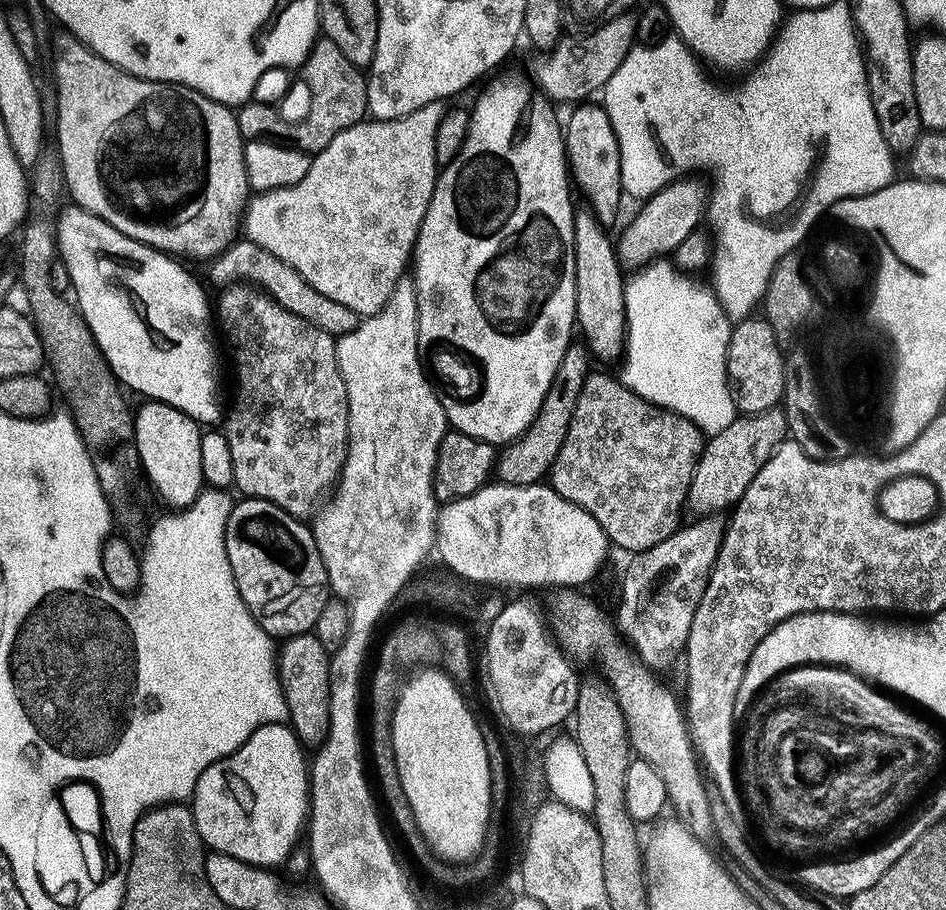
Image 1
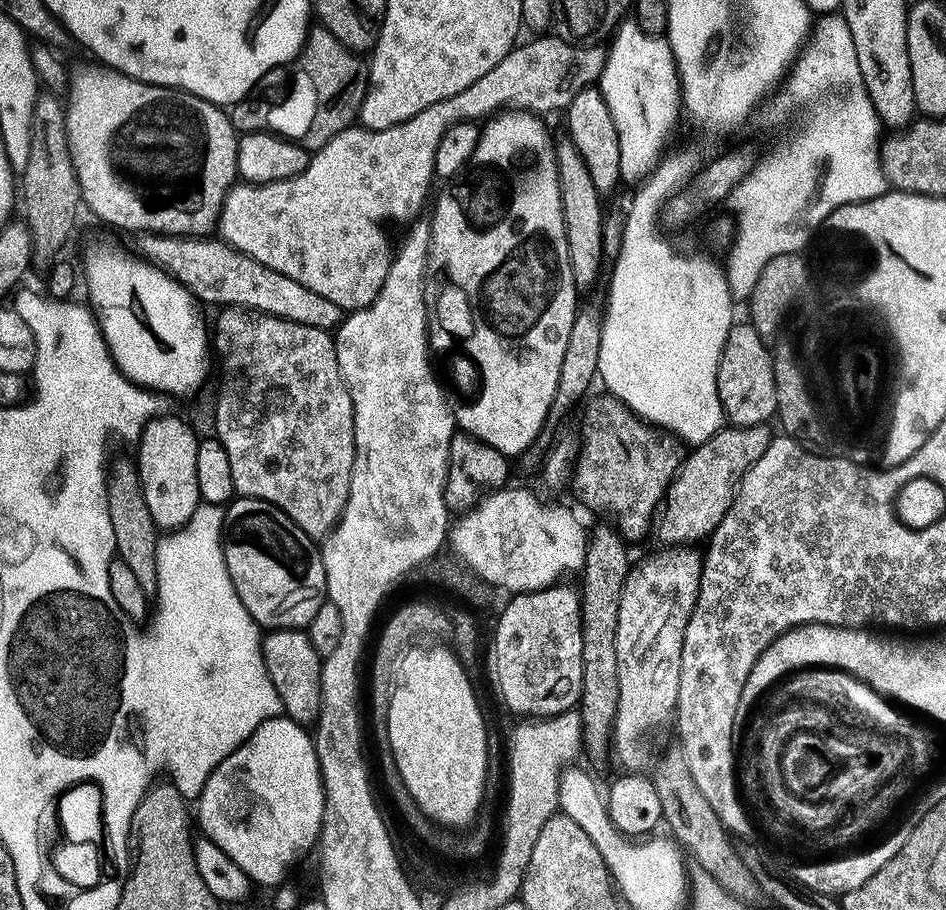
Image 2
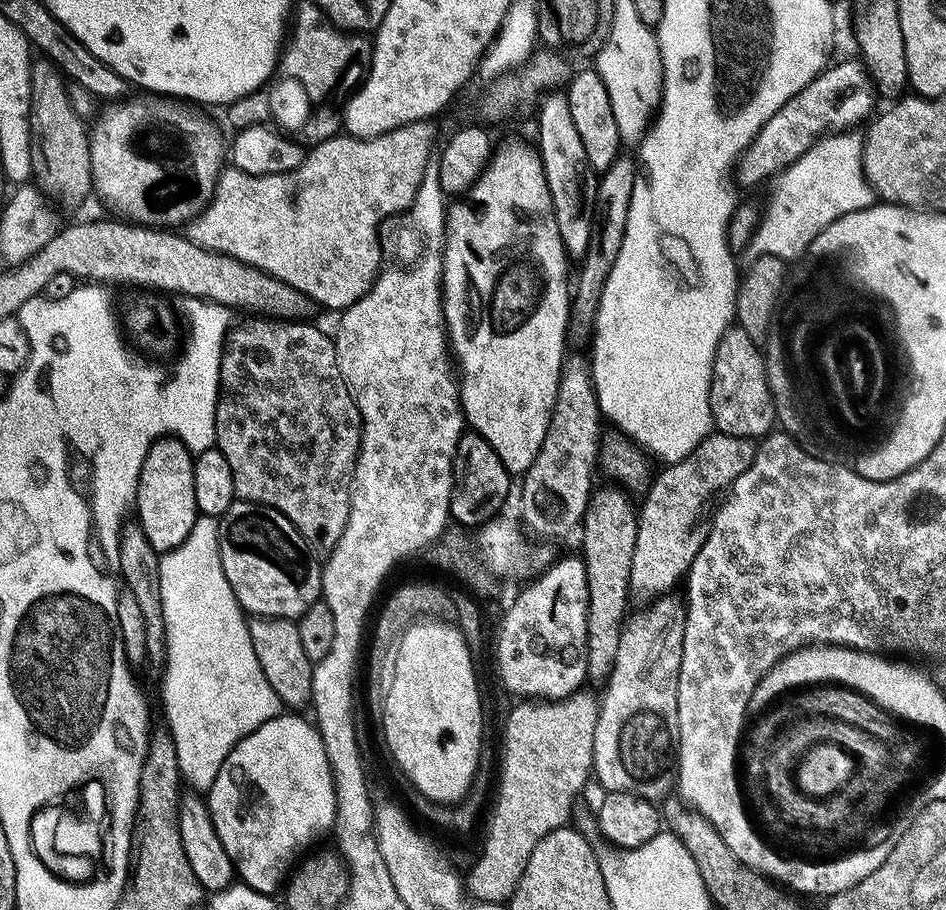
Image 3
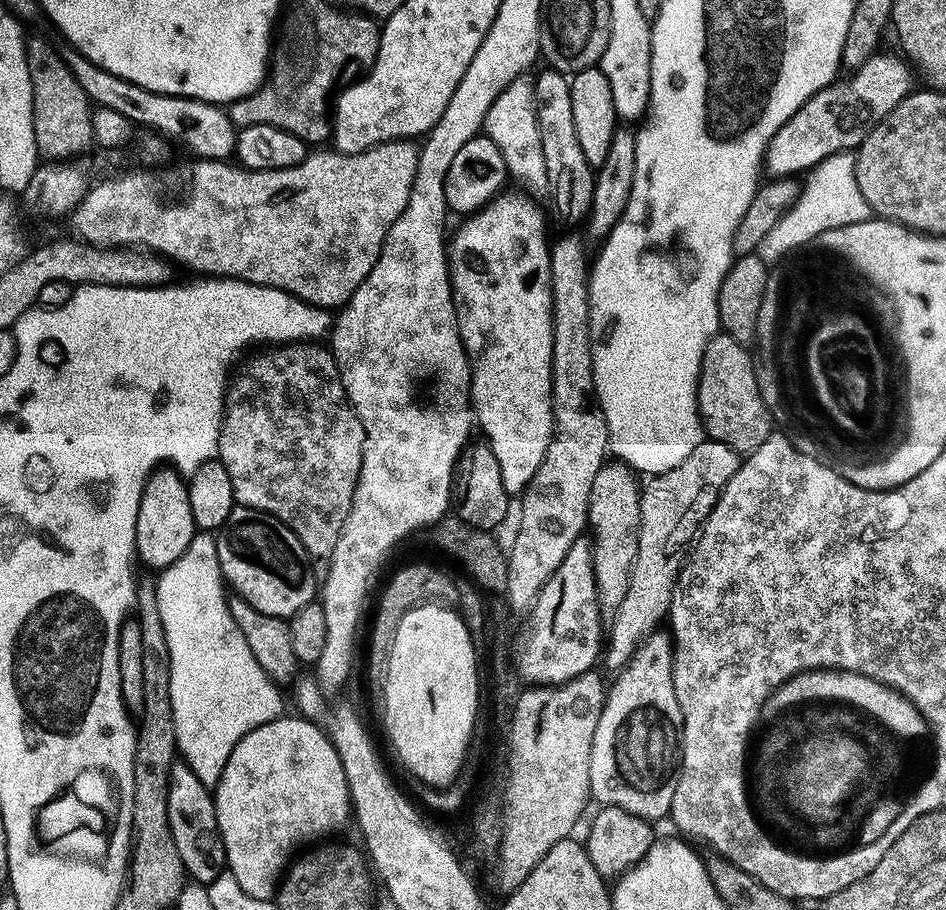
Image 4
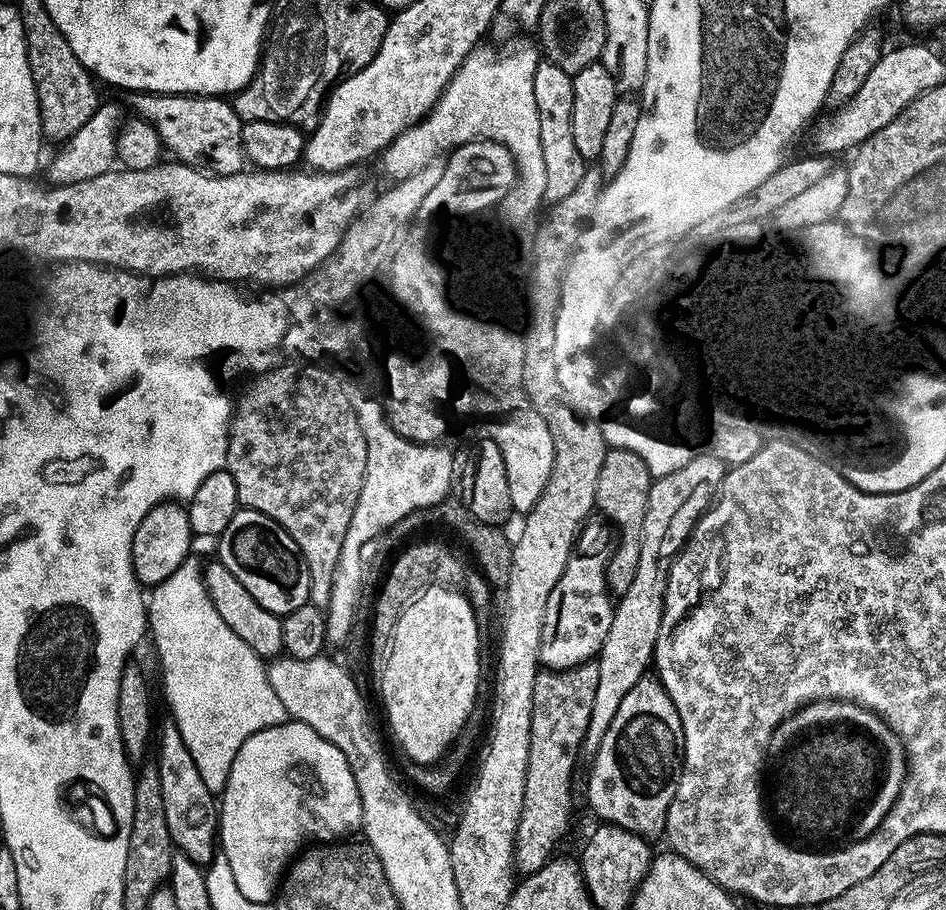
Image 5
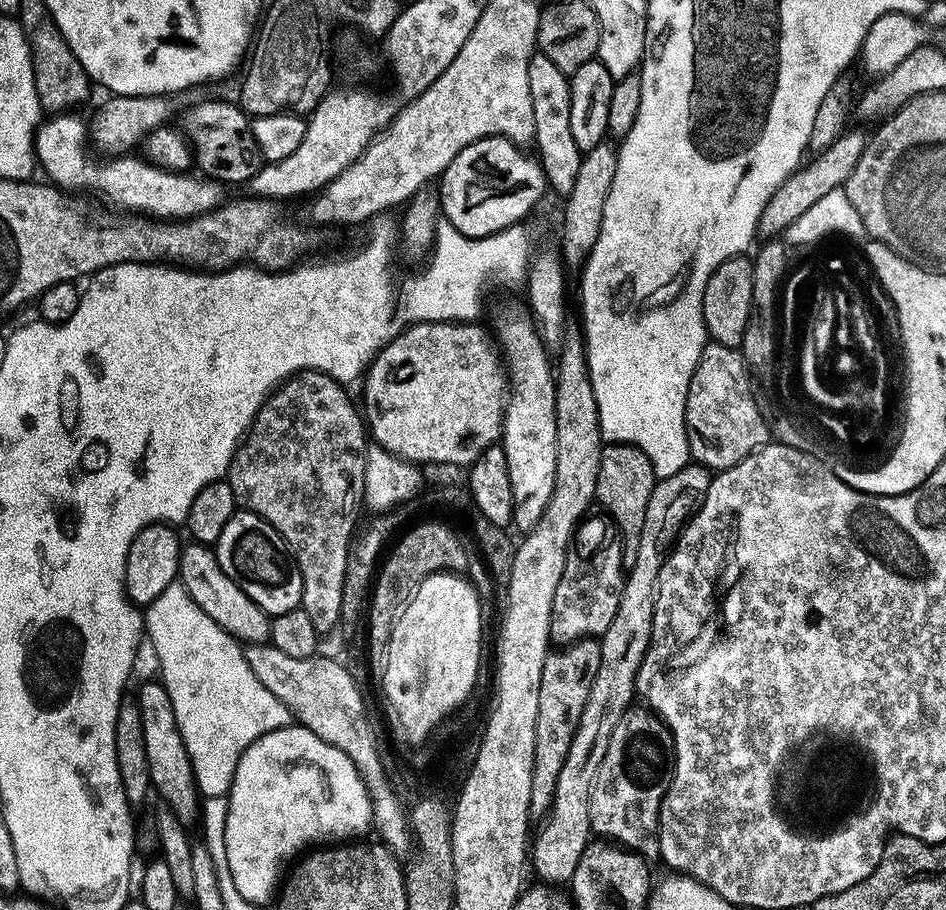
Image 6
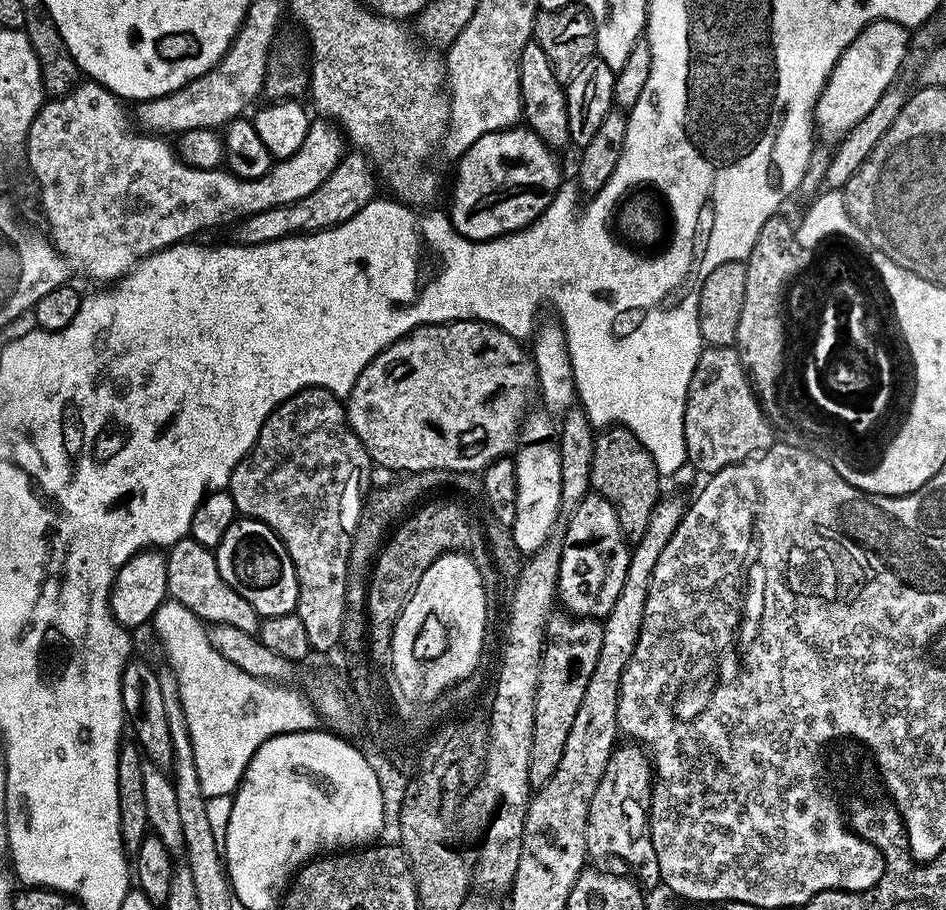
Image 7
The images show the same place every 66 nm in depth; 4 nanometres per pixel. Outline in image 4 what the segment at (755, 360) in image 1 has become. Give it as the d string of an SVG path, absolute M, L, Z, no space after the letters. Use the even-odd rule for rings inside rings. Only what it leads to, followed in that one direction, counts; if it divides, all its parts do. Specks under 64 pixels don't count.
M717 334L704 352L704 362L700 367L700 385L696 388L700 422L704 426L707 439L722 442L741 454L755 452L774 432L774 412L759 394L754 356L748 351L733 336Z

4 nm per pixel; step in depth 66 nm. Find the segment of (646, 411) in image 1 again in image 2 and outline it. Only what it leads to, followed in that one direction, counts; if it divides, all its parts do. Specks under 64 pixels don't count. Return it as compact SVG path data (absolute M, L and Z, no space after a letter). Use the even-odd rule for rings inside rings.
M593 395L583 405L584 421L578 431L580 453L572 469L570 488L586 507L612 516L608 518L616 531L632 542L647 532L649 535L664 494L680 469L682 444L675 436L633 414L615 396L603 395Z

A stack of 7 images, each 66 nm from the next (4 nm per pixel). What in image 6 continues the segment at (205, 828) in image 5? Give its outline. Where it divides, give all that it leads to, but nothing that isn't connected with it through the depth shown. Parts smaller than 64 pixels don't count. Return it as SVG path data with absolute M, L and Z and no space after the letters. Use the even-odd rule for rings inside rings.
M156 682L142 685L140 693L135 693L134 699L140 707L142 738L146 742L146 762L150 762L152 788L164 798L168 803L165 805L180 819L181 824L195 825L202 812L202 792L196 787L194 770L186 746L182 742L170 694L164 689L163 683Z

